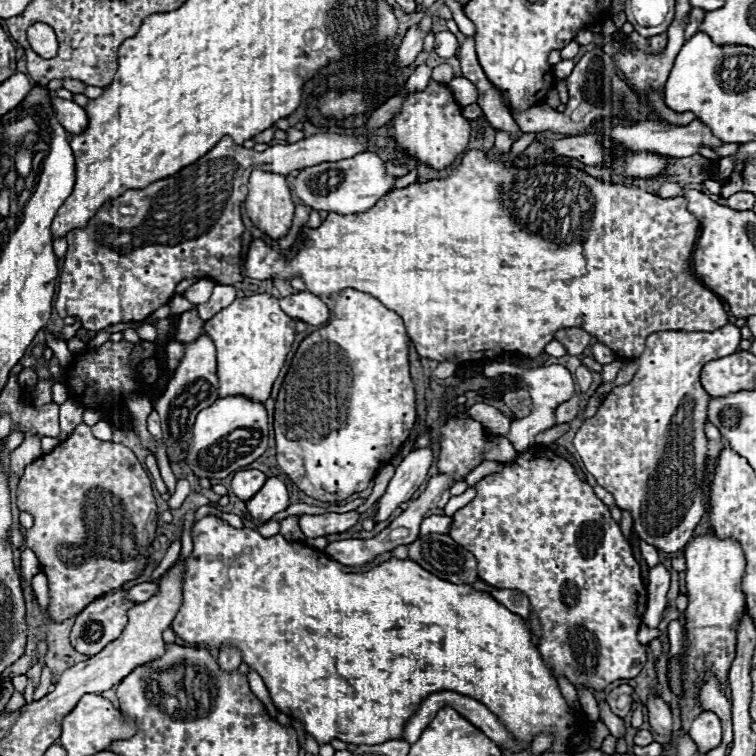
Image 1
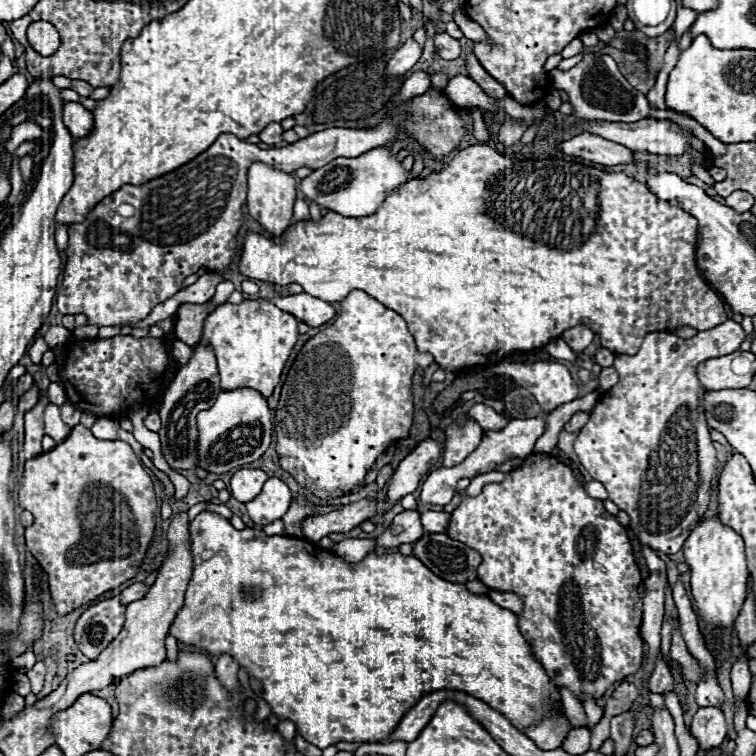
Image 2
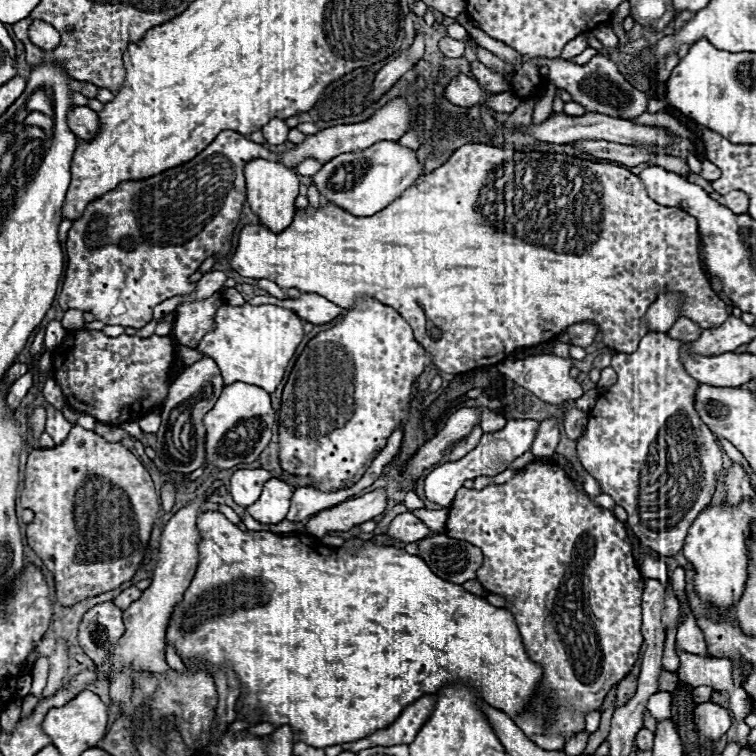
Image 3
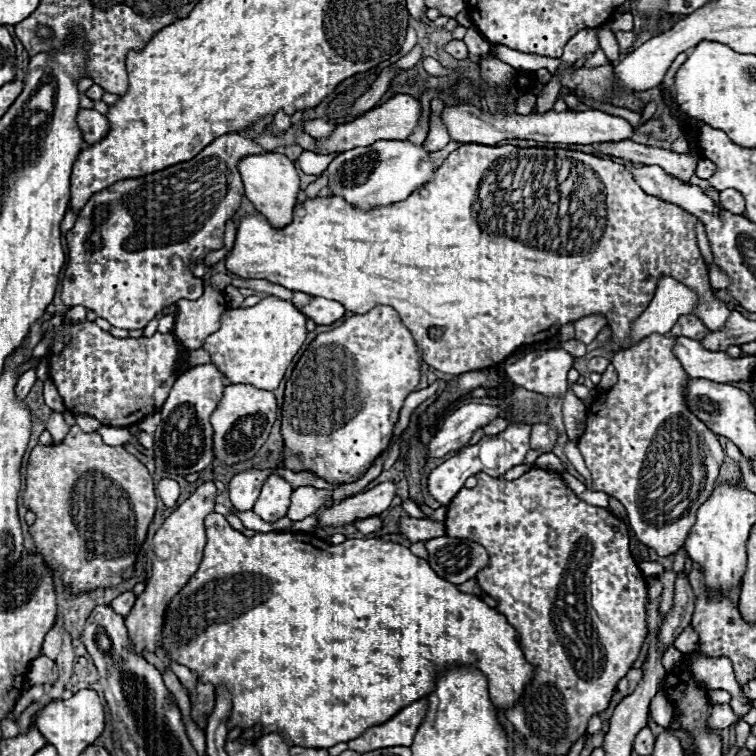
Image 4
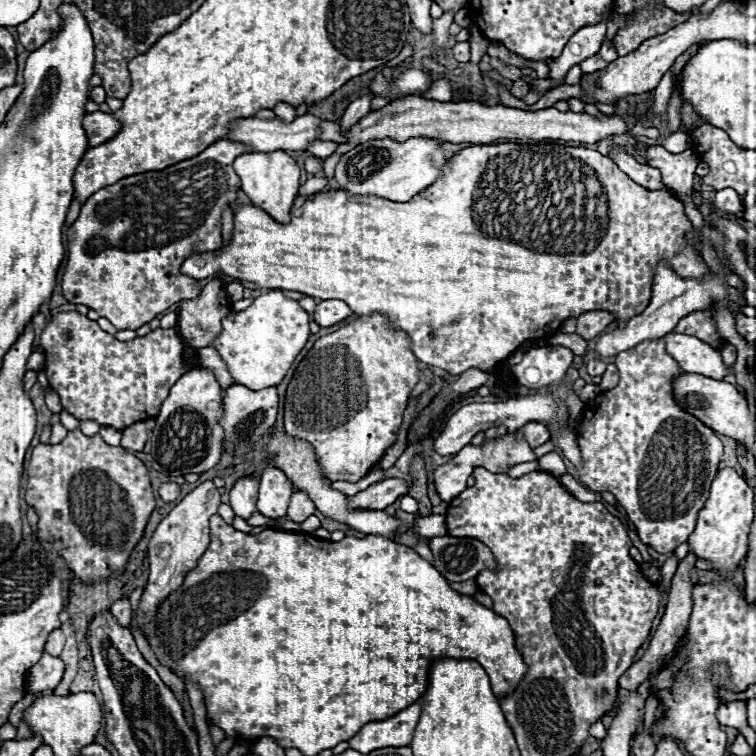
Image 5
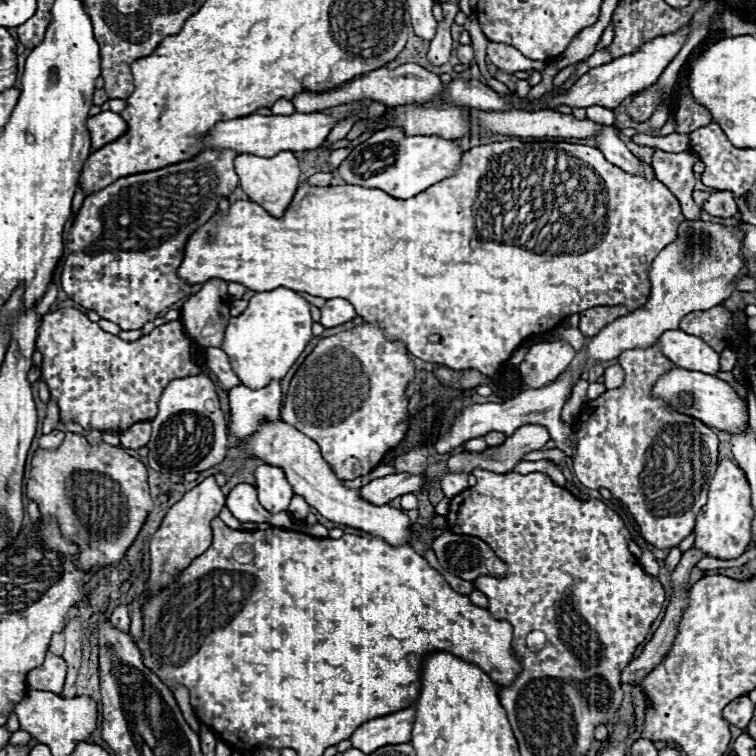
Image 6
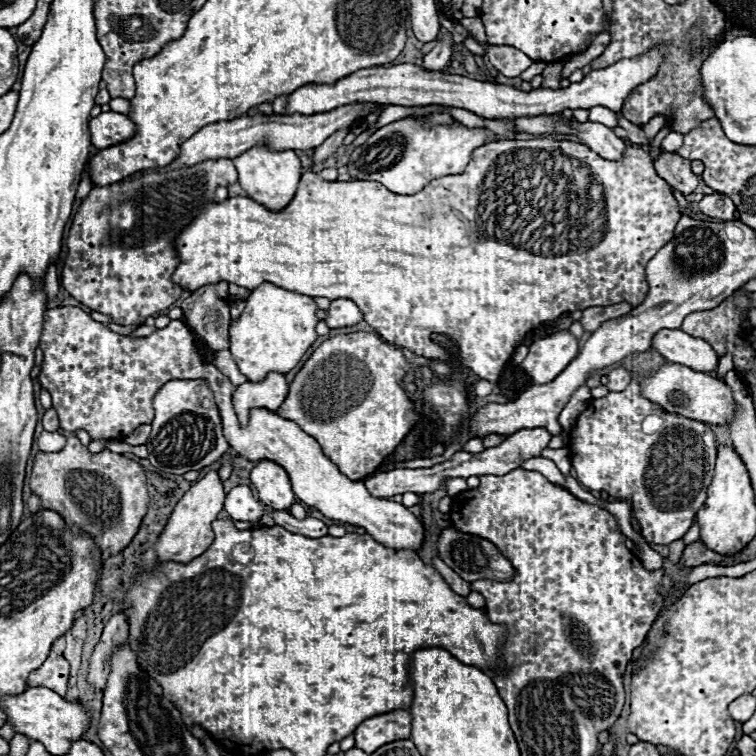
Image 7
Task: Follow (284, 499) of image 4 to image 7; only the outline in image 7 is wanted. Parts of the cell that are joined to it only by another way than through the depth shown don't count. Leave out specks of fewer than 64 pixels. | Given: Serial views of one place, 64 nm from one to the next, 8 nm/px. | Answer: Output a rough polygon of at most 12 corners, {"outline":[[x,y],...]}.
{"outline":[[260,460],[250,472],[260,500],[274,510],[296,496],[280,464]]}

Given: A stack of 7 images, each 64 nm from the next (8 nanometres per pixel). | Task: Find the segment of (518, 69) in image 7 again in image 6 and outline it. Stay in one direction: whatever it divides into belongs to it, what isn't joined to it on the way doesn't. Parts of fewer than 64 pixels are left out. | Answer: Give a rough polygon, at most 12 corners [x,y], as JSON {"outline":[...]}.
{"outline":[[488,44],[488,58],[504,74],[542,72],[546,64],[512,46]]}

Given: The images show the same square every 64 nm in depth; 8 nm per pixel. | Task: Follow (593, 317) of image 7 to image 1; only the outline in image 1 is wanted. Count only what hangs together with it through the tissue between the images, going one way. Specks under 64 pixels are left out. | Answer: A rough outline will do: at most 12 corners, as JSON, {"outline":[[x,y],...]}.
{"outline":[[562,328],[554,340],[570,356],[578,356],[592,336],[582,328]]}

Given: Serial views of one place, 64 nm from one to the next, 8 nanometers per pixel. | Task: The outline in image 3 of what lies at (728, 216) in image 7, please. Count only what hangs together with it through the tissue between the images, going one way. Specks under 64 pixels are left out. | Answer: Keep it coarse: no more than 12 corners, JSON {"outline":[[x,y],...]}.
{"outline":[[740,190],[724,194],[724,206],[736,214],[748,212],[748,196]]}

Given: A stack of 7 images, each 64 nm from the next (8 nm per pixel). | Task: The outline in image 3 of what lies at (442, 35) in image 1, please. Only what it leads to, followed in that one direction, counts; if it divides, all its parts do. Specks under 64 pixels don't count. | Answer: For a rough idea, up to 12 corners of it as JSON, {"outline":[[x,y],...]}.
{"outline":[[442,38],[440,50],[446,58],[462,58],[464,40]]}

